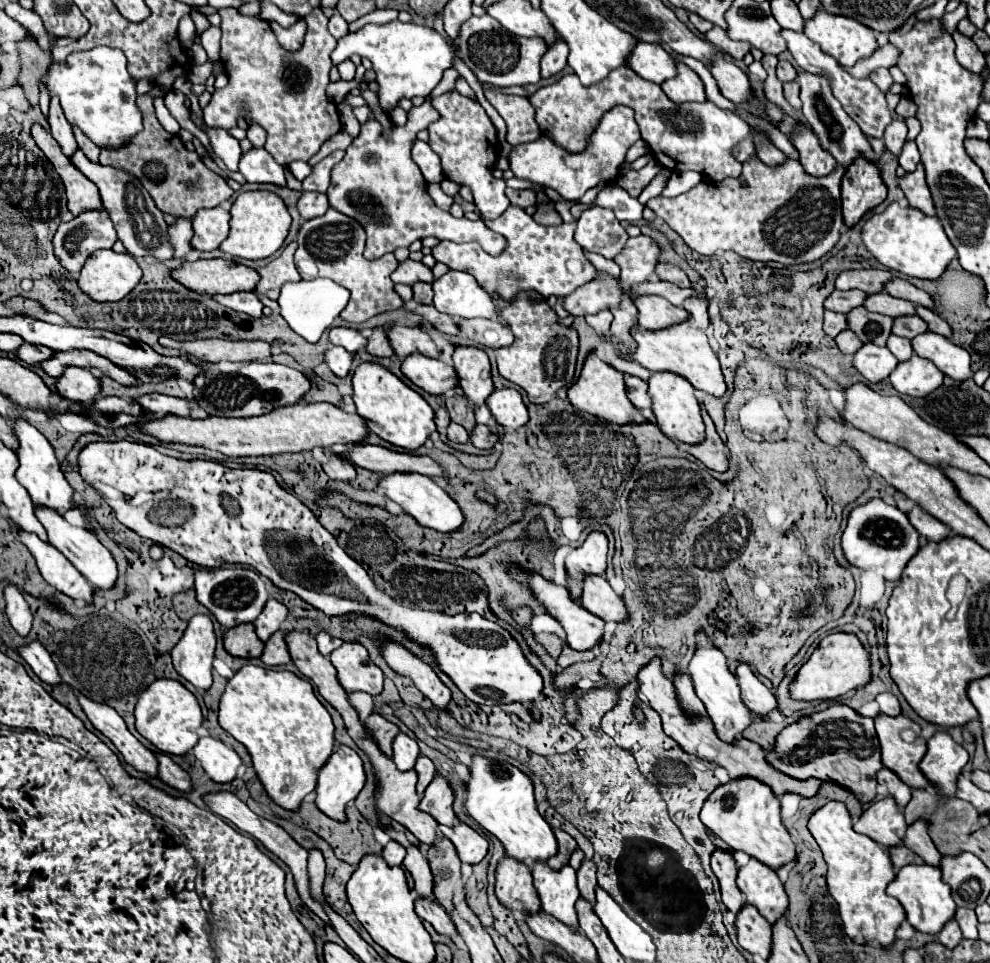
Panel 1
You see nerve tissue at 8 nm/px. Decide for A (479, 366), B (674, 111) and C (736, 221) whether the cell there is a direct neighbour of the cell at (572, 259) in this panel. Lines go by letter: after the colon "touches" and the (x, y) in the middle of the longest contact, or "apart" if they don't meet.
A: apart
B: apart
C: apart

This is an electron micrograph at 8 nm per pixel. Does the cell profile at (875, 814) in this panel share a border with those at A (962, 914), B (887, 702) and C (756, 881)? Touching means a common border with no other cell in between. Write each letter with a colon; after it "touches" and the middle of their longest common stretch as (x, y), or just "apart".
A: apart
B: apart
C: apart

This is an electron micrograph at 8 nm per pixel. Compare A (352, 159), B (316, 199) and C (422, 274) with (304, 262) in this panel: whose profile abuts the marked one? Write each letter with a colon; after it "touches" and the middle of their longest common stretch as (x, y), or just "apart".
A: touches (365, 233)
B: touches (317, 216)
C: touches (391, 273)

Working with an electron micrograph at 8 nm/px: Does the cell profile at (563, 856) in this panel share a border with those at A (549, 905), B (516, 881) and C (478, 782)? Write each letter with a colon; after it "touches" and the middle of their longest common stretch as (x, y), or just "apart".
A: touches (555, 869)
B: apart
C: touches (557, 845)

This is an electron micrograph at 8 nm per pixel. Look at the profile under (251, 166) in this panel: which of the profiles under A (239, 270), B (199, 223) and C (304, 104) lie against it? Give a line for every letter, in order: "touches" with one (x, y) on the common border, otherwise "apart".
A: apart
B: apart
C: touches (273, 158)

